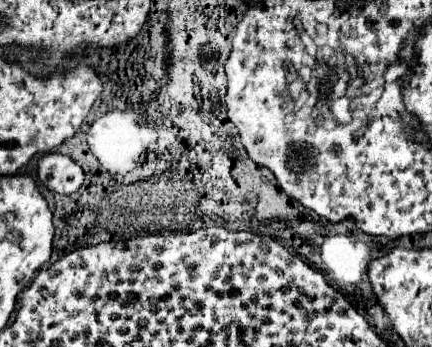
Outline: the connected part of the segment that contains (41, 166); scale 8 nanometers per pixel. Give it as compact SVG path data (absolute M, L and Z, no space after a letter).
M46 153L38 161L38 177L48 189L68 195L78 191L84 181L84 171L68 155Z

